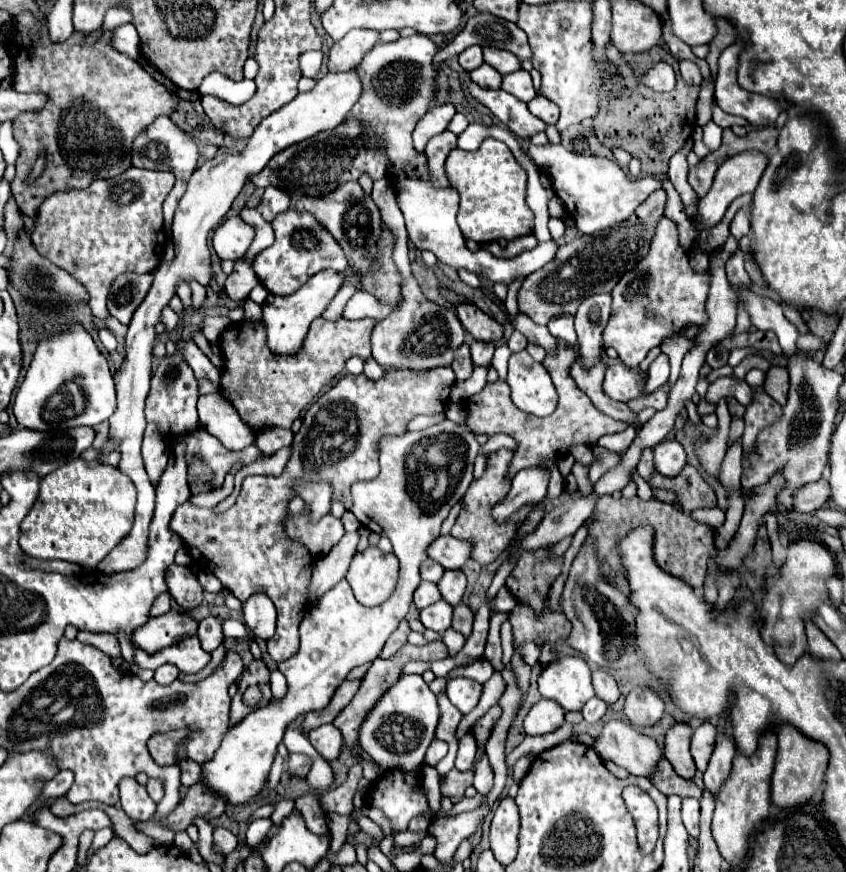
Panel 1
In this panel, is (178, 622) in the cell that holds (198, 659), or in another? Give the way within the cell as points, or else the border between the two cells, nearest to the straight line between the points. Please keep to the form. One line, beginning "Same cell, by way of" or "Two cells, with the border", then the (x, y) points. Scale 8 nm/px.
Two cells, with the border (134, 648), (142, 649), (148, 655), (153, 655), (157, 651), (170, 647), (184, 638), (196, 636)

